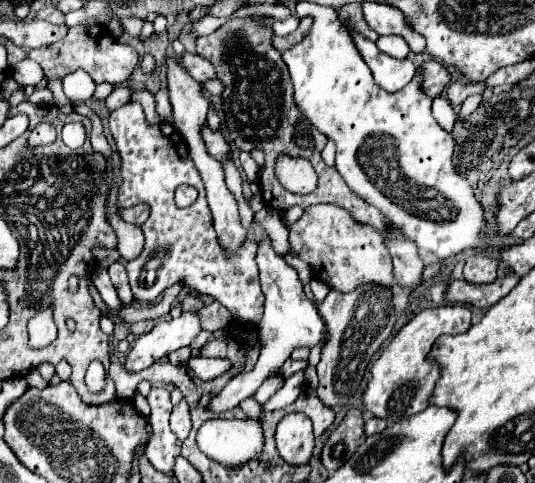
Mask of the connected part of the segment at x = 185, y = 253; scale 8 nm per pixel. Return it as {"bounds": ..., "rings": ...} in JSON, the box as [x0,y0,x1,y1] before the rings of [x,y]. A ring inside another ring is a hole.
{"bounds":[108,102,264,326],"rings":[[[128,102],[122,108],[114,110],[110,114],[108,128],[110,128],[110,134],[116,142],[116,146],[118,146],[118,154],[122,160],[122,164],[120,164],[122,184],[118,188],[118,200],[116,200],[118,208],[128,208],[128,206],[136,206],[136,204],[144,202],[152,210],[148,222],[142,224],[142,232],[146,238],[144,250],[136,260],[126,264],[128,282],[130,282],[134,298],[144,300],[144,302],[154,302],[166,288],[174,286],[176,282],[182,282],[190,290],[194,290],[202,296],[212,296],[214,300],[218,300],[222,306],[226,306],[230,310],[234,320],[240,320],[242,324],[248,324],[248,326],[256,326],[260,322],[262,312],[264,312],[264,294],[260,290],[260,280],[256,276],[256,262],[254,262],[256,243],[246,240],[236,254],[232,255],[232,260],[228,260],[224,256],[224,252],[220,252],[220,244],[218,244],[216,232],[212,228],[212,214],[210,214],[210,208],[206,204],[204,184],[202,184],[200,172],[196,170],[194,162],[188,156],[188,148],[186,148],[186,142],[182,142],[182,136],[168,122],[160,122],[154,126],[146,124],[144,110],[138,102]],[[180,184],[190,184],[198,190],[196,202],[188,208],[178,208],[174,204],[174,190]]]}

